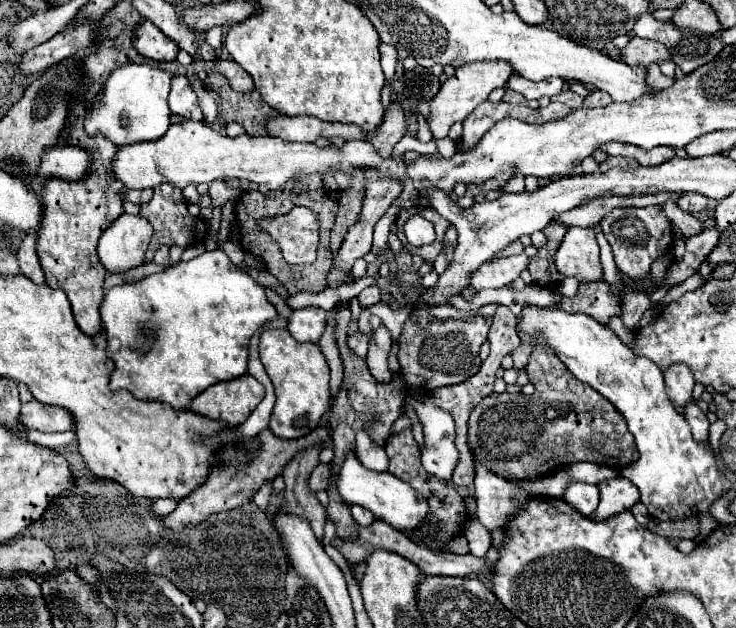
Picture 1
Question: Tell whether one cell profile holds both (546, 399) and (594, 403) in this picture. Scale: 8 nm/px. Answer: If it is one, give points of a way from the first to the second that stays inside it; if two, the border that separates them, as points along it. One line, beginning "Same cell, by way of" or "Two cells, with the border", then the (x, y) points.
Same cell, by way of (570, 397)

